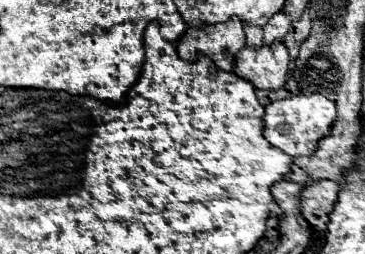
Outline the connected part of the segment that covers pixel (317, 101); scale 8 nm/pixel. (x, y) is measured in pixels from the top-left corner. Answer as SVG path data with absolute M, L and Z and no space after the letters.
M293 95L289 99L281 101L271 101L265 107L265 139L275 145L277 149L285 151L291 157L299 155L311 155L317 147L317 141L323 139L329 131L331 125L335 123L335 105L323 97L323 95Z

